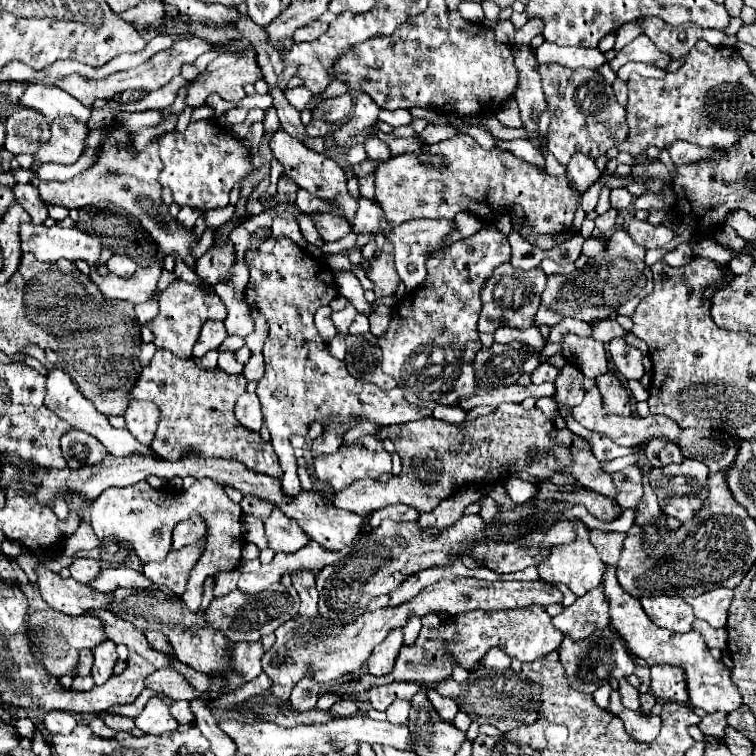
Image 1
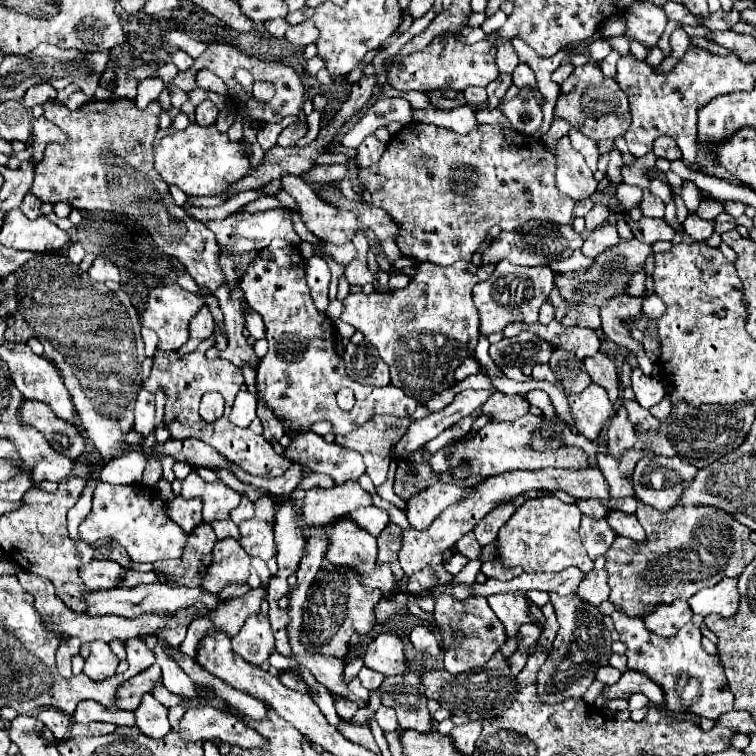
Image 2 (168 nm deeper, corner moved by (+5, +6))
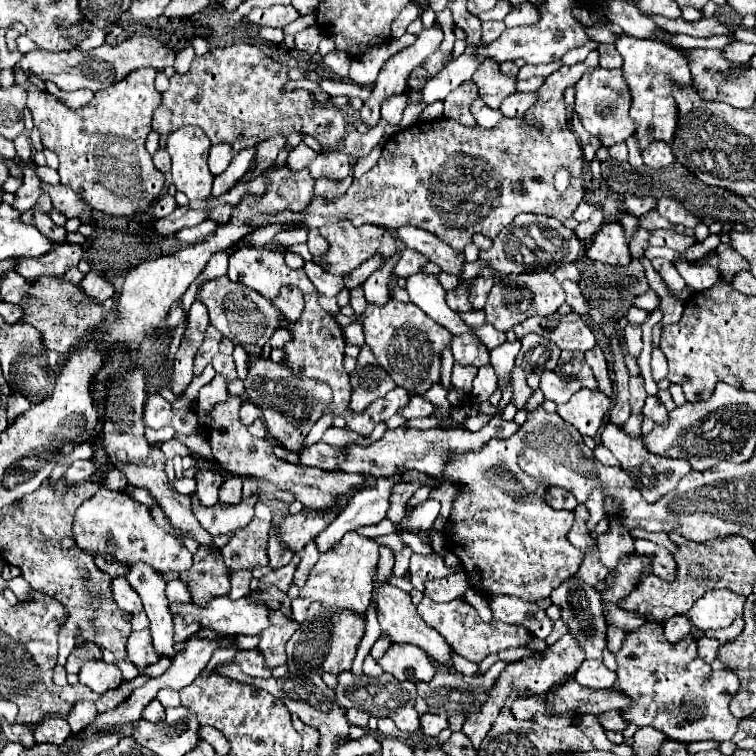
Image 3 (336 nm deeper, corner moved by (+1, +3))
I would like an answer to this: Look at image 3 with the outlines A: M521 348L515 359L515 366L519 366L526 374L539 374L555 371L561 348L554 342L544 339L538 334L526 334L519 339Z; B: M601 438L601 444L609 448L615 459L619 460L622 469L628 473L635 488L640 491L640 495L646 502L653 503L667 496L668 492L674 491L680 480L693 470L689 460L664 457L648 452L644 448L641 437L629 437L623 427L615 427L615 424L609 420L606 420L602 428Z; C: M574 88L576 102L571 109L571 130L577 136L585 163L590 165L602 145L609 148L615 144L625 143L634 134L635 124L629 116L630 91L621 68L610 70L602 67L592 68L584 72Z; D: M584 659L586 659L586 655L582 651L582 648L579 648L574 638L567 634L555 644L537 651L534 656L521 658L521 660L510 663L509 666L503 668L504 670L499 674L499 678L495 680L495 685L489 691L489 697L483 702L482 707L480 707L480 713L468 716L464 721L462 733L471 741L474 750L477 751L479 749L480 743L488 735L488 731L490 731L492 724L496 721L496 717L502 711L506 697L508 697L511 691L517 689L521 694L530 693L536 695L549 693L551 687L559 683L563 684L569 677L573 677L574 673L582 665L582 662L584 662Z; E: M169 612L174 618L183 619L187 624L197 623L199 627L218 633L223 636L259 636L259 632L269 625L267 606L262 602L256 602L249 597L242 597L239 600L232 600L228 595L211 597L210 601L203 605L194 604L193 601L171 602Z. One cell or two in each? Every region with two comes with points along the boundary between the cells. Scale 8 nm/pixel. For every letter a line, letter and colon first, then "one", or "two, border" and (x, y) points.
A: one
B: one
C: two, border (572, 113), (577, 116), (581, 125), (603, 144)
D: one
E: one

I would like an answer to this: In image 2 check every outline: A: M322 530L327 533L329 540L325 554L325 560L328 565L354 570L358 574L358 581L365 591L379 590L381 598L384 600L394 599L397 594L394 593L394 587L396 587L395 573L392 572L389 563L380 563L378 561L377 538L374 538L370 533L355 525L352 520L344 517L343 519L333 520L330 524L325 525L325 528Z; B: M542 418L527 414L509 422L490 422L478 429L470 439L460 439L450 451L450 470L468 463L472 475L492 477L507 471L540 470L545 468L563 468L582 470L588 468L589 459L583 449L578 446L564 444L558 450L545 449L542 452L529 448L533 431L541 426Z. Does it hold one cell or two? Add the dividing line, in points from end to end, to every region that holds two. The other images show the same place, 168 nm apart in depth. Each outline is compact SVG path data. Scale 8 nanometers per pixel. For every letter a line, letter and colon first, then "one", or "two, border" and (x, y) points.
A: one
B: one

